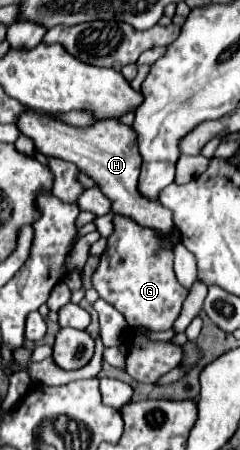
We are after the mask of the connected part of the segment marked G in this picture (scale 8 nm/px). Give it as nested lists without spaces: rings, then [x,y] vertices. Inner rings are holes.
[[[115,215],[115,231],[107,239],[107,251],[93,275],[93,287],[101,299],[111,303],[131,327],[143,325],[153,331],[167,331],[181,313],[187,297],[173,273],[173,251],[165,249],[165,241],[151,229],[135,225],[129,217]]]

